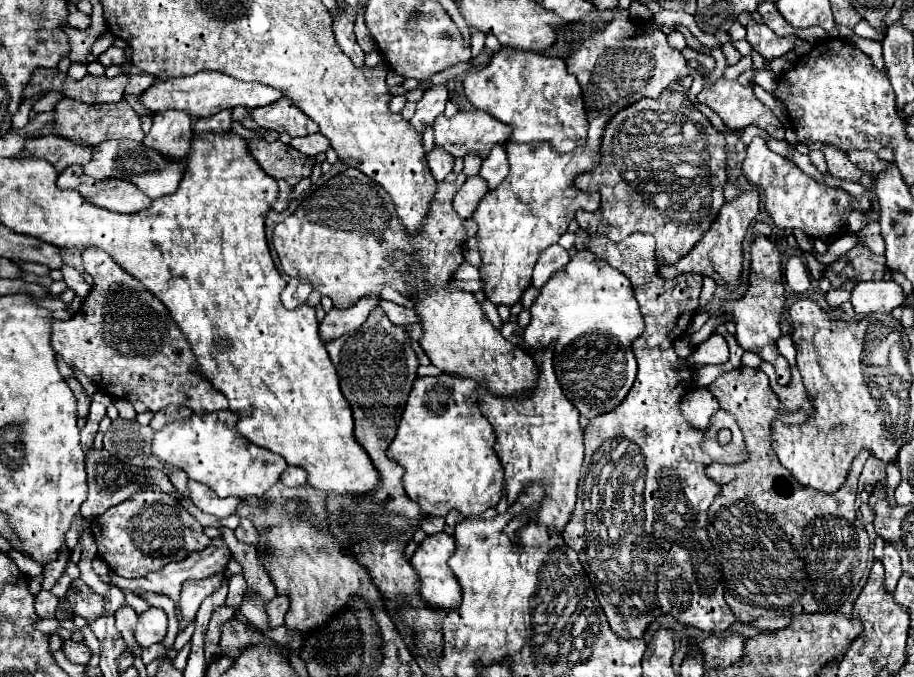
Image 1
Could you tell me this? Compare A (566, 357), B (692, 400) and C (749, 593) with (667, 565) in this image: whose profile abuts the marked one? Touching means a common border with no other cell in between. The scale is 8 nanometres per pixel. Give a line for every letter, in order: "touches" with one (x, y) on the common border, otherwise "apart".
A: touches (635, 337)
B: touches (682, 415)
C: touches (711, 543)

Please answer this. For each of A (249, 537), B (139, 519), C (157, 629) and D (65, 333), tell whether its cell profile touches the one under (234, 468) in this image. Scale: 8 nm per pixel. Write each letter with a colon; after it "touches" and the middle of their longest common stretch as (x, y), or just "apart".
A: apart
B: apart
C: apart
D: touches (211, 411)

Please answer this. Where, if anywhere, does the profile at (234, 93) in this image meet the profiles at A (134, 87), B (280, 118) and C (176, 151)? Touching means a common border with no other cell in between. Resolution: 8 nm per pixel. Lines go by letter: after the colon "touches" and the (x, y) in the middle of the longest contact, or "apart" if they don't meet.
A: touches (147, 87)
B: touches (267, 103)
C: touches (178, 109)

